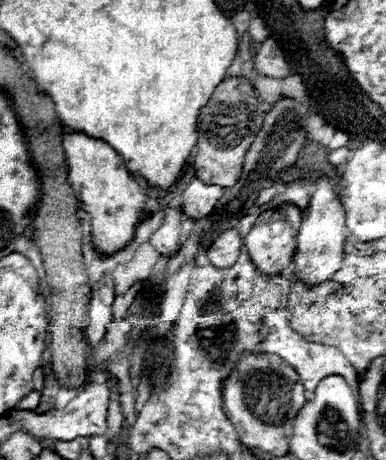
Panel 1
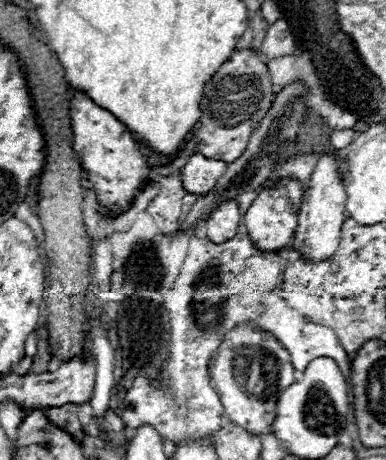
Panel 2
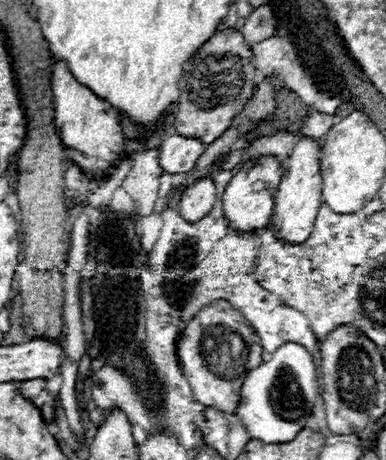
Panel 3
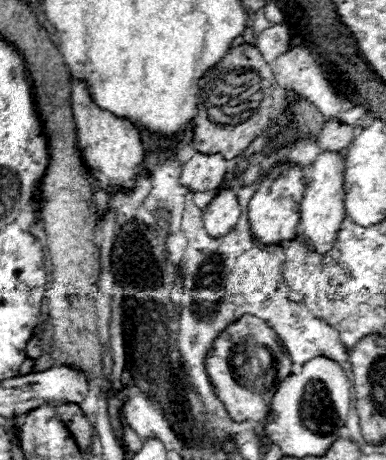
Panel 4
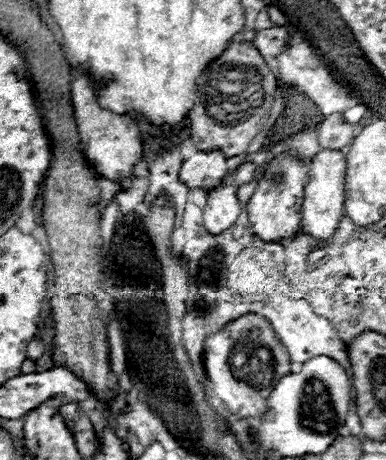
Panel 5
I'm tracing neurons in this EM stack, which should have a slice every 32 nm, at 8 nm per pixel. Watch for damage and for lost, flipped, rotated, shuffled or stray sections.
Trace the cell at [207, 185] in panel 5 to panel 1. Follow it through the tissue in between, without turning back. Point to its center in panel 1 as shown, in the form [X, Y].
[198, 200]

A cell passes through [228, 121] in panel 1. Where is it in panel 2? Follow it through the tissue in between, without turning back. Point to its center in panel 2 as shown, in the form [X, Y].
[235, 103]

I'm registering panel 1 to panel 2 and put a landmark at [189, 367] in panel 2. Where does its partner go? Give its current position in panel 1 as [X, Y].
[199, 392]

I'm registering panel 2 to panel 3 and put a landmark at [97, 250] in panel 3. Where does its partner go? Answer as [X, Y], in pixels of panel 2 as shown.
[123, 273]

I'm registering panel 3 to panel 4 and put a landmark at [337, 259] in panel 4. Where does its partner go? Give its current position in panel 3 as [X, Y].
[311, 246]

